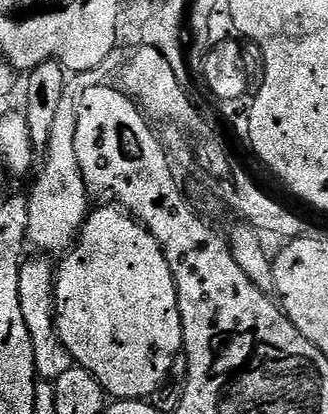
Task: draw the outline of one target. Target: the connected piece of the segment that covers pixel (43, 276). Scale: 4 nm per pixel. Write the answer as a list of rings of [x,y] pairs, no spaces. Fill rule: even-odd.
[[[43,253],[32,254],[24,258],[19,265],[17,293],[21,301],[21,317],[25,317],[25,329],[29,329],[29,341],[35,354],[35,373],[40,380],[54,381],[66,373],[73,365],[69,349],[61,341],[55,328],[55,272],[48,256]]]

